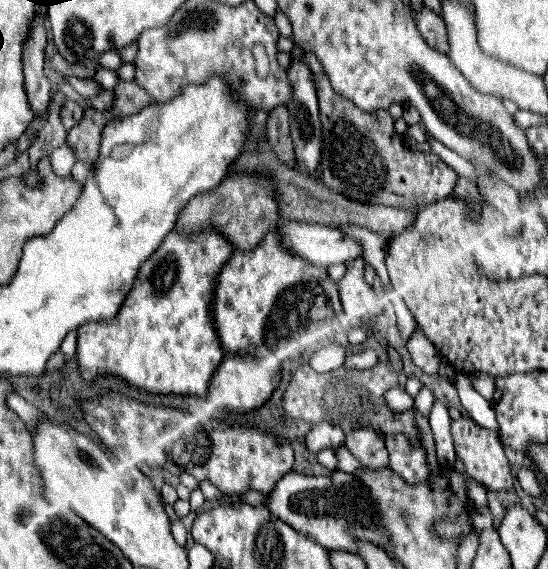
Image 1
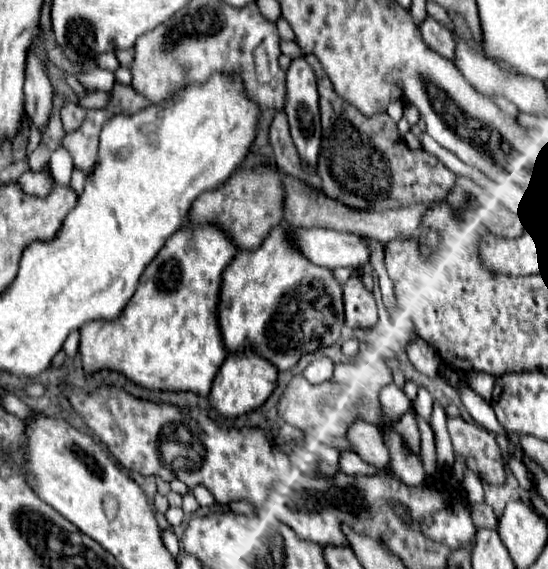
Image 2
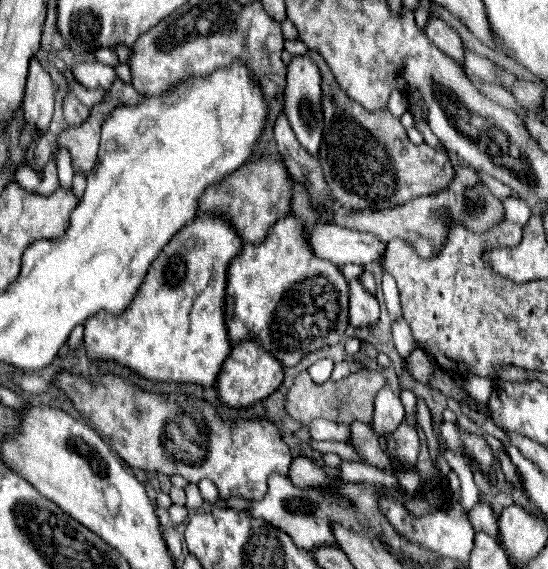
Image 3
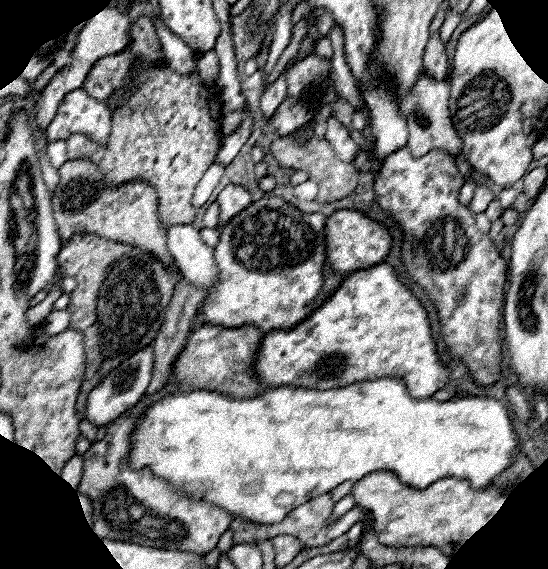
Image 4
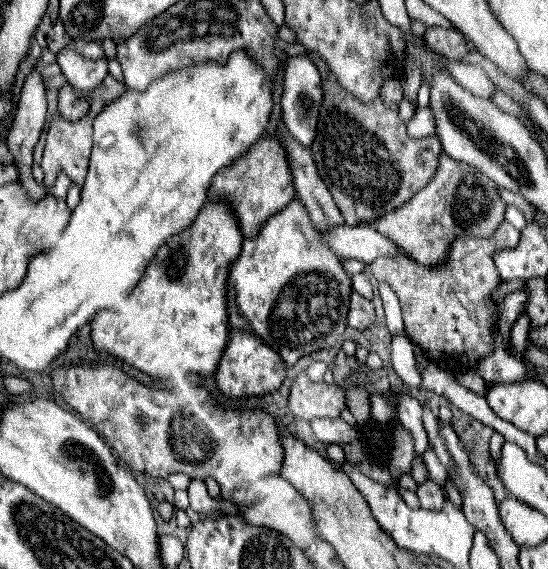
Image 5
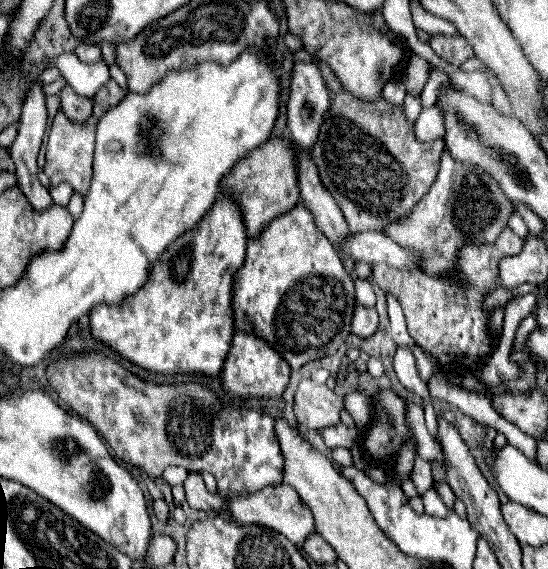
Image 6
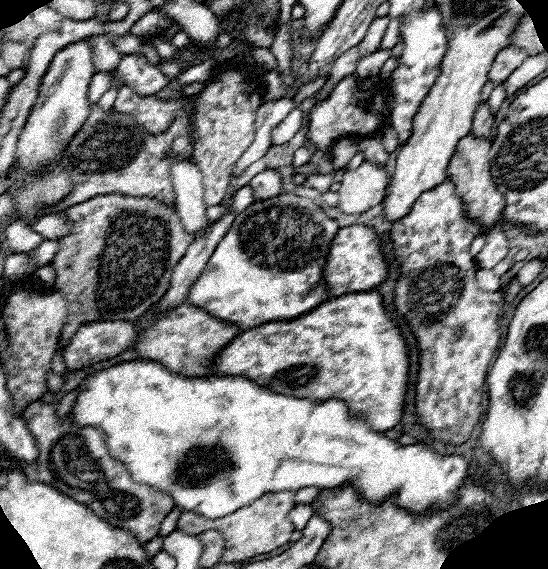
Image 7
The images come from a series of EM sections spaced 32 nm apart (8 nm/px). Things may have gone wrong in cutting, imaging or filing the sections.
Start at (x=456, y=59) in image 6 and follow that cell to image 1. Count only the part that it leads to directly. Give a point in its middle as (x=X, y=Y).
(x=433, y=31)

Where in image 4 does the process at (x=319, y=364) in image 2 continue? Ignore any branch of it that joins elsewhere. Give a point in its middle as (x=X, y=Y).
(x=308, y=190)

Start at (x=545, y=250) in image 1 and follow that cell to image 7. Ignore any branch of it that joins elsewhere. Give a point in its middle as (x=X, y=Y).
(x=143, y=77)

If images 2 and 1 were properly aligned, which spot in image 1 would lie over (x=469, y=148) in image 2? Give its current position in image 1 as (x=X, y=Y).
(x=468, y=147)

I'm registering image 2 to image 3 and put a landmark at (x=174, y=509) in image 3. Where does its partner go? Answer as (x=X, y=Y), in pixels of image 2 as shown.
(x=171, y=513)

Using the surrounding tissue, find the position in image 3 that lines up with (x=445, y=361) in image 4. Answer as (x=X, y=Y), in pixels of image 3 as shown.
(x=101, y=357)

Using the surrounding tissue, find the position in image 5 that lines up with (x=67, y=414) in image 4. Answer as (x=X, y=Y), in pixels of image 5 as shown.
(x=319, y=41)

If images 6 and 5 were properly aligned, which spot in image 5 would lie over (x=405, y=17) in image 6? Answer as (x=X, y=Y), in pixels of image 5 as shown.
(x=402, y=13)

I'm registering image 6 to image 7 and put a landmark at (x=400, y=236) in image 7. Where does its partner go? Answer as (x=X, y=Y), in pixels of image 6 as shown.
(x=255, y=418)

